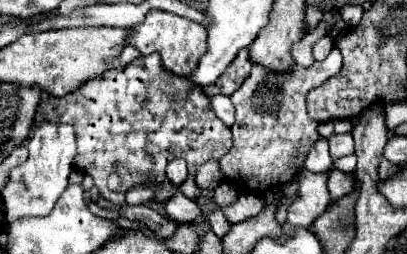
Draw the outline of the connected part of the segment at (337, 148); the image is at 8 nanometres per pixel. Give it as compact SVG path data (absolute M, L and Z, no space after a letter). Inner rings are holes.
M352 133L330 135L326 141L330 143L330 155L332 155L332 159L338 159L338 157L342 157L342 155L352 155L352 153L354 153Z

